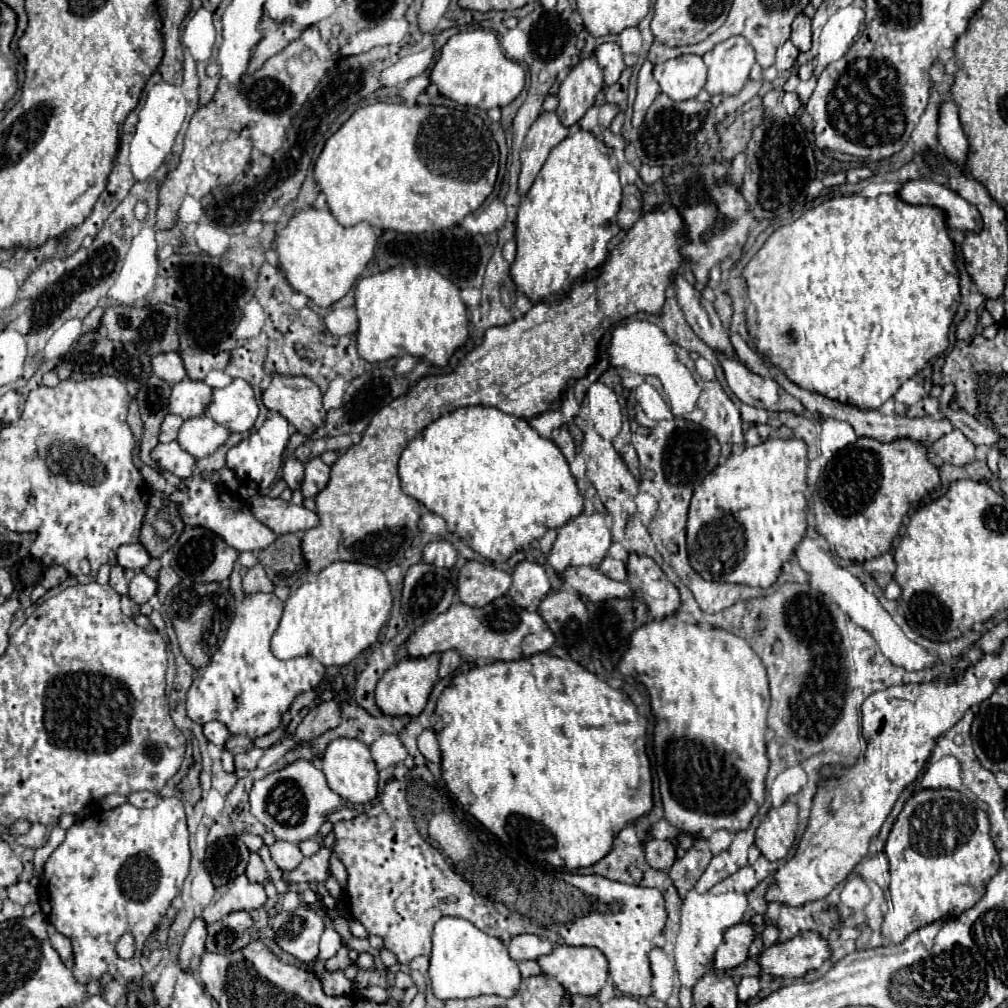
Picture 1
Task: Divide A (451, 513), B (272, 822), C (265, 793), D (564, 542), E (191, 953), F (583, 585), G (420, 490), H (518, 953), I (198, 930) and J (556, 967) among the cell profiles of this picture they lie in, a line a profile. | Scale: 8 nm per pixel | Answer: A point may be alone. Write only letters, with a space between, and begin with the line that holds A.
A G
B C
D
E I
F
H
J

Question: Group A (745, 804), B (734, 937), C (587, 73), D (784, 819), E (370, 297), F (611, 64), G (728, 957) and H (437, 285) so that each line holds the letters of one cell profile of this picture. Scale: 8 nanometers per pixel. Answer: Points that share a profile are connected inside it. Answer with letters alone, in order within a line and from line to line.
A
B G
C
D
E H
F

